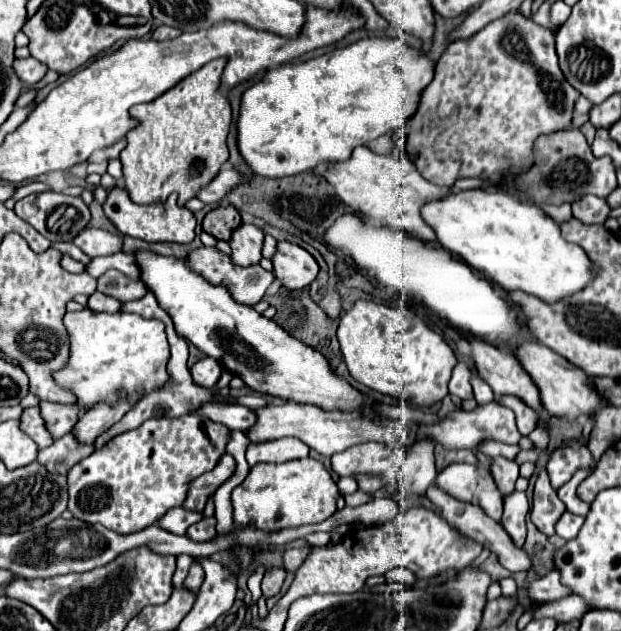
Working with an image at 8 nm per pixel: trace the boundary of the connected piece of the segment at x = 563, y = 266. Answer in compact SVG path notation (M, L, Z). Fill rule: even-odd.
M485 190L451 192L447 198L421 206L421 216L445 250L457 254L465 264L507 292L523 290L553 304L585 288L593 278L593 264L581 246L569 244L561 236L559 224L545 216L539 206L521 202L513 194Z

